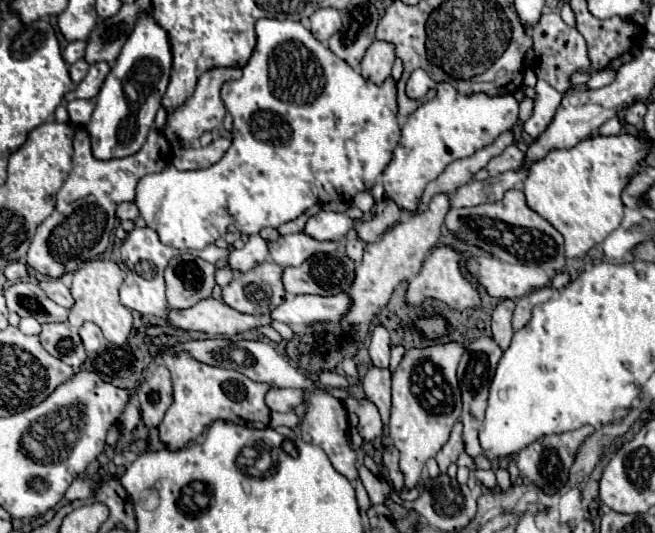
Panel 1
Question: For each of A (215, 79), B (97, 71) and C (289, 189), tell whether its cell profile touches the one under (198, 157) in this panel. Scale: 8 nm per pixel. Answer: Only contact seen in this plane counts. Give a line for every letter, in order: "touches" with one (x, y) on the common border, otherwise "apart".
A: touches (183, 146)
B: apart
C: touches (208, 166)

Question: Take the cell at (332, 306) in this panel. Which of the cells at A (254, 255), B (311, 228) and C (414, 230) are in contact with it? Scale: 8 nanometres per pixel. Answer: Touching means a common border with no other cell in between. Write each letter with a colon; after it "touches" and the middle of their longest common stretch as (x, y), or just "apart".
A: apart
B: apart
C: touches (331, 321)

